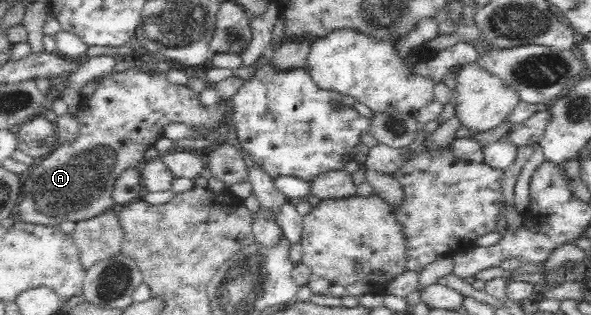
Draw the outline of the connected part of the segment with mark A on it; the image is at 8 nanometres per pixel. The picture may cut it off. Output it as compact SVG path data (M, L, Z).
M121 66L110 75L106 75L104 78L97 80L96 83L96 90L90 95L90 97L83 97L78 114L76 114L77 122L79 123L79 136L76 138L76 141L73 141L72 143L58 143L55 150L47 156L46 160L42 160L38 166L30 167L28 173L25 174L25 179L22 181L21 196L19 197L17 205L17 212L22 215L22 221L32 224L54 226L62 224L62 222L66 222L67 220L77 223L97 217L105 211L114 208L112 201L112 189L115 185L115 180L121 176L121 173L124 172L124 170L129 170L133 167L140 167L143 163L145 152L149 149L149 147L154 145L161 137L169 133L173 127L177 127L179 124L184 124L186 126L193 126L195 129L214 128L218 127L219 122L222 120L225 121L226 119L226 106L225 104L221 104L220 99L216 102L216 104L214 104L214 106L205 108L205 106L200 104L198 93L192 91L192 89L186 85L176 85L170 83L168 79L166 79L166 72L150 72L147 69L146 71L138 71L136 68L130 66Z

